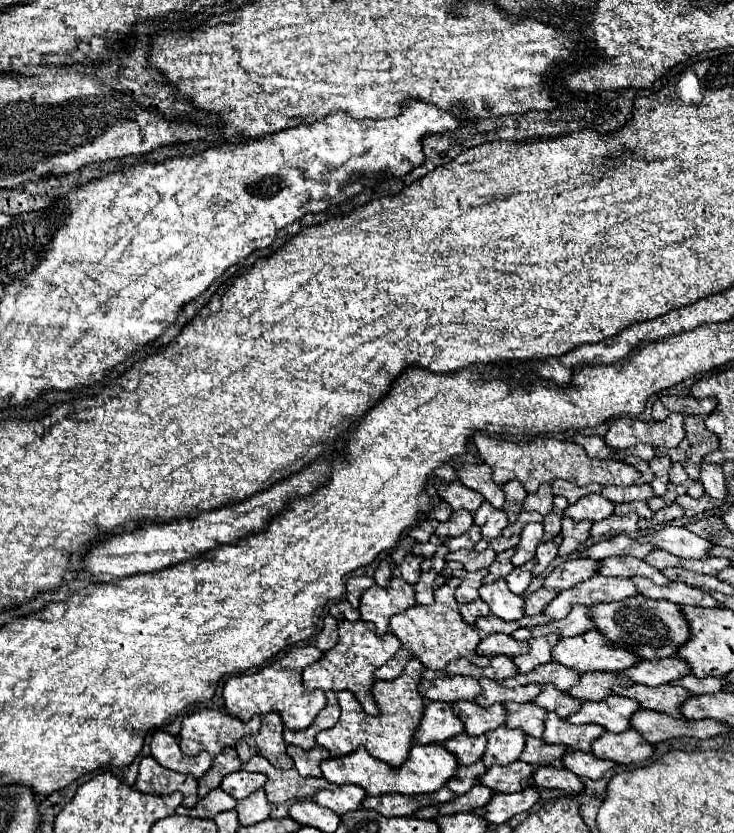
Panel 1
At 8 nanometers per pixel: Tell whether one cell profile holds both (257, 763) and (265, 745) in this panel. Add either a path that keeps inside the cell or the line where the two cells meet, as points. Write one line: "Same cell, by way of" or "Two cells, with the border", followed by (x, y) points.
Two cells, with the border (242, 763), (248, 762), (253, 756), (259, 755), (267, 758), (267, 760), (269, 760), (269, 762), (279, 770), (290, 770), (292, 767), (294, 767)

